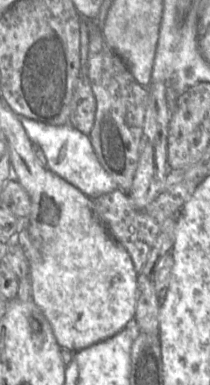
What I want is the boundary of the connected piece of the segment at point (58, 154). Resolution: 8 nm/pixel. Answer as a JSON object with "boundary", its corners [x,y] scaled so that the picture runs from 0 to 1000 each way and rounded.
{"boundary":[[[81,301],[152,371],[176,371],[224,413],[224,436],[376,491],[429,514],[524,501],[562,481],[471,423],[419,351],[329,319],[290,327],[233,325],[119,301]]]}

